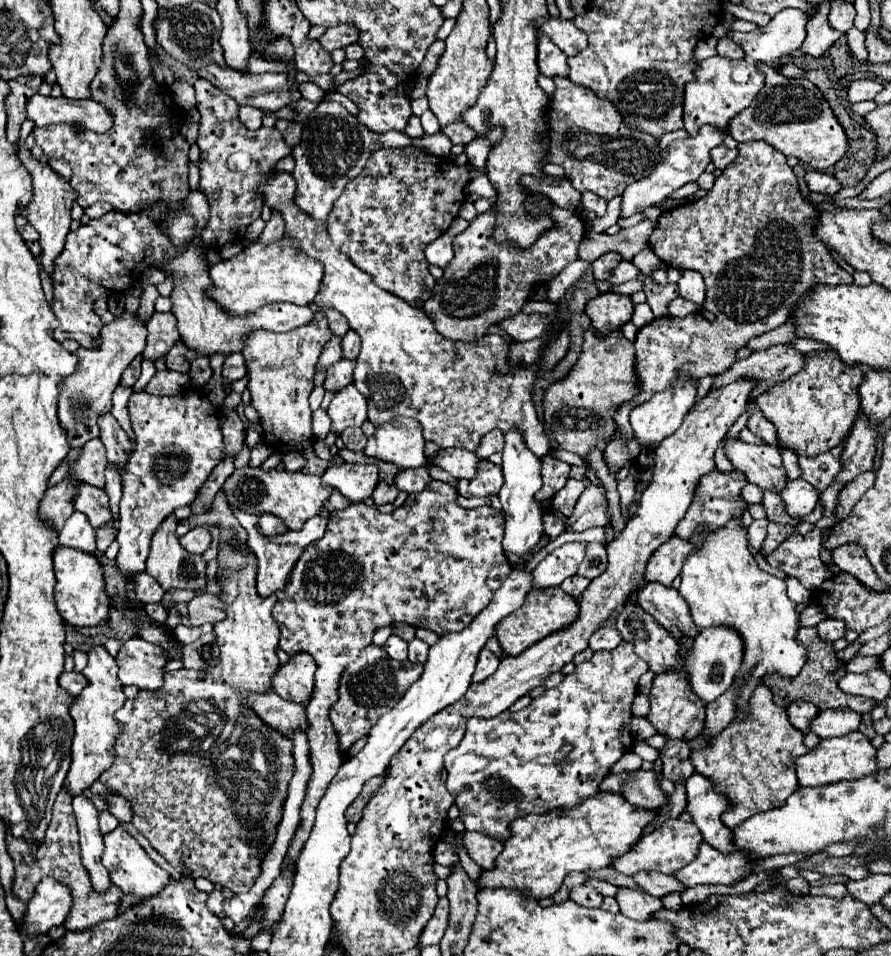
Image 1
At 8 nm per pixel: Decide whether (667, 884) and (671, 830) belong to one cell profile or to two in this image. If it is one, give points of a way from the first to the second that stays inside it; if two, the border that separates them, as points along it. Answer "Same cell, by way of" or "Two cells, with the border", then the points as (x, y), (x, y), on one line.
Two cells, with the border (632, 876), (633, 874), (639, 872), (639, 870), (657, 871), (662, 872), (663, 874), (673, 875)

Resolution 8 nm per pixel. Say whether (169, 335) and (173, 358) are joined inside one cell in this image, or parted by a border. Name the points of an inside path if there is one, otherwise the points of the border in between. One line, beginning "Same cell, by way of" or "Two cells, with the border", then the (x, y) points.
Two cells, with the border (164, 357), (171, 350), (171, 348), (175, 346), (175, 344), (181, 341)

